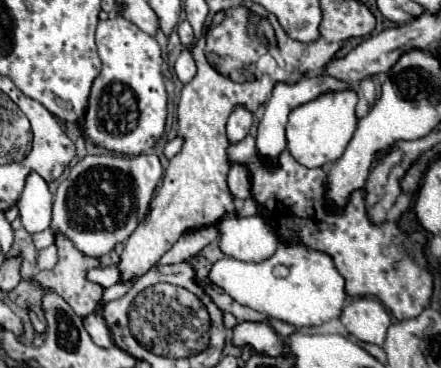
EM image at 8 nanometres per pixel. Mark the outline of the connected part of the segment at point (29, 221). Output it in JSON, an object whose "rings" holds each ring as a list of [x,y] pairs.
{"rings":[[[31,174],[27,178],[17,208],[19,208],[19,218],[29,234],[43,232],[51,226],[53,196],[47,188],[47,182],[39,174]]]}

